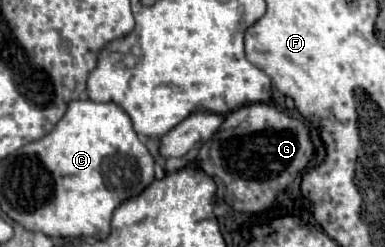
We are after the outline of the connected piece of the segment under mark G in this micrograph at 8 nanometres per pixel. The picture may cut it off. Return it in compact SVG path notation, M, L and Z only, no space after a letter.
M251 103L227 115L221 129L199 149L197 165L215 179L217 197L225 199L227 205L235 207L235 211L259 213L273 205L277 193L285 191L295 181L295 177L313 161L313 157L315 157L315 145L311 141L311 133L305 123L277 111L267 103Z

